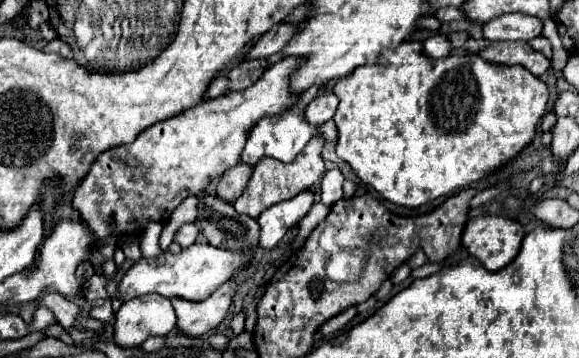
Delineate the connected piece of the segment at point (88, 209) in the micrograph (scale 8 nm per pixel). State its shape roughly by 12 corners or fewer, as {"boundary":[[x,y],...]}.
{"boundary":[[292,59],[98,155],[72,201],[96,239],[166,221],[288,99]]}

